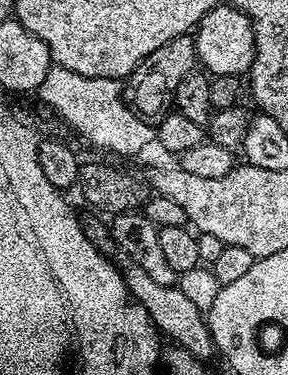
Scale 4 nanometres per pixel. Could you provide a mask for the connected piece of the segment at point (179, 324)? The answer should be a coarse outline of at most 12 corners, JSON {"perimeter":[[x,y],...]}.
{"perimeter":[[98,214],[85,237],[111,257],[127,291],[172,344],[215,355],[207,316],[176,284],[154,282],[117,250]]}

